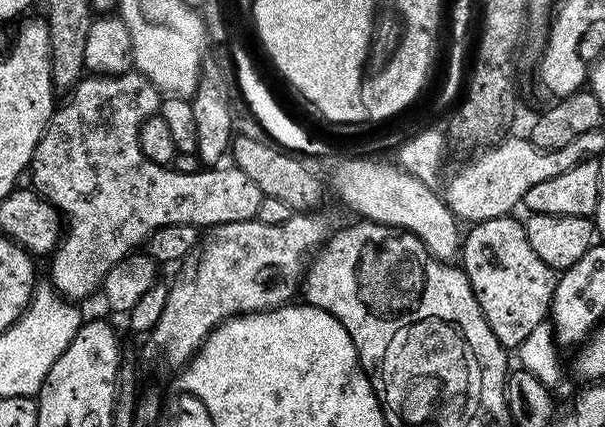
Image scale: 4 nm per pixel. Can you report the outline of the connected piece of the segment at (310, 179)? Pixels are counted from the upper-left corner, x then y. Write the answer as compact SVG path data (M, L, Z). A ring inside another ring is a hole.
M234 136L229 152L231 159L234 159L234 166L250 176L255 187L259 187L262 197L280 199L282 203L287 203L287 207L299 213L320 210L321 200L325 197L324 183L301 162L304 160L300 156L265 141L257 137Z

